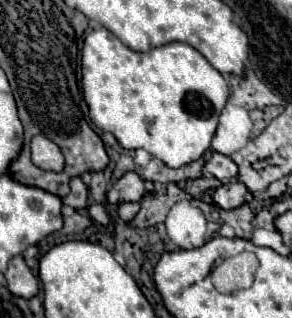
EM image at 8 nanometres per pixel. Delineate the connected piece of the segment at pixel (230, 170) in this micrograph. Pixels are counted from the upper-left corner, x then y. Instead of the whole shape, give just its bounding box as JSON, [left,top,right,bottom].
[203,152,239,180]

